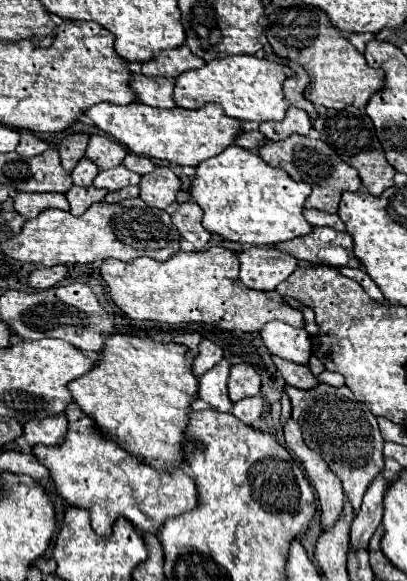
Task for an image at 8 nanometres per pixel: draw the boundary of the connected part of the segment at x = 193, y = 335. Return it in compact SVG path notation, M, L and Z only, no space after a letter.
M188 332L188 334L180 334L180 336L174 338L174 342L180 342L184 346L188 346L188 356L196 354L196 346L198 346L200 340L202 340L202 336L198 332Z

